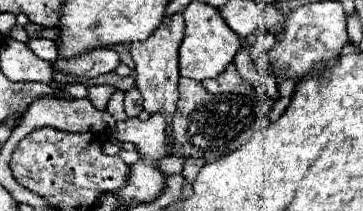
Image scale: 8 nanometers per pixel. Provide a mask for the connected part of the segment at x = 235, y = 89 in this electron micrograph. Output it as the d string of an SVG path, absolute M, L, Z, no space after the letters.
M230 63L230 65L226 67L226 71L220 73L218 77L202 81L202 85L204 85L204 89L206 89L208 93L236 93L236 95L250 95L250 93L254 91L252 85L240 77L240 73L236 71L234 63Z

